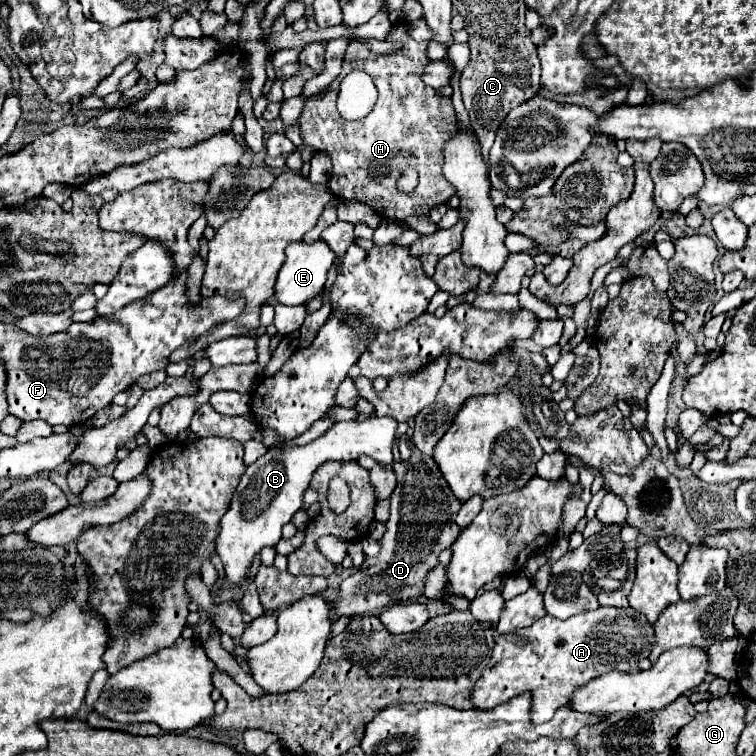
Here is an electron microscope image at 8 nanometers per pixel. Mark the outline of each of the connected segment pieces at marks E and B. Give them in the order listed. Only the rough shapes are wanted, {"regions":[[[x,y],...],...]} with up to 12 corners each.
{"regions":[[[324,241],[292,243],[274,295],[304,305],[324,291],[334,253]],[[392,417],[336,421],[268,449],[220,519],[224,581],[242,585],[280,541],[324,461],[392,463]]]}

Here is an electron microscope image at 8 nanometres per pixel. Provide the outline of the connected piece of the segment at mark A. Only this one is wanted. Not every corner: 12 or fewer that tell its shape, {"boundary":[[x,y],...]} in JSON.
{"boundary":[[632,607],[498,635],[476,709],[530,691],[546,723],[576,689],[634,673],[654,625]]}

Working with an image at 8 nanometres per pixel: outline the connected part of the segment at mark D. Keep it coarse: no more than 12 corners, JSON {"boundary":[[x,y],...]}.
{"boundary":[[414,447],[380,553],[342,581],[332,619],[422,597],[462,501]]}

